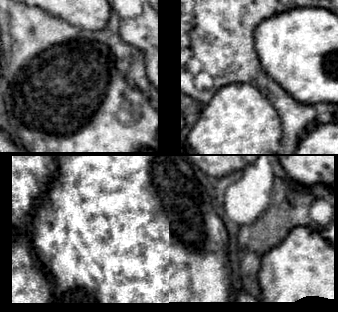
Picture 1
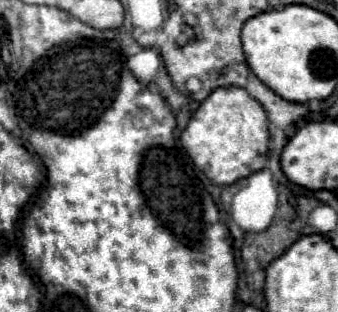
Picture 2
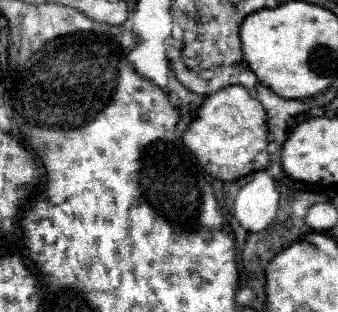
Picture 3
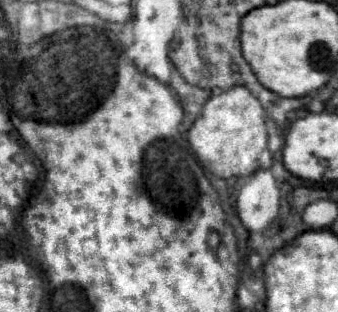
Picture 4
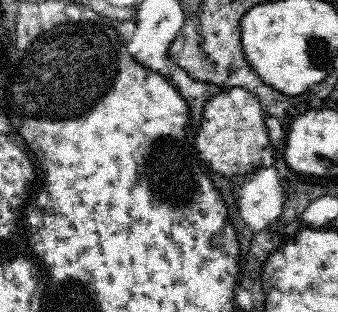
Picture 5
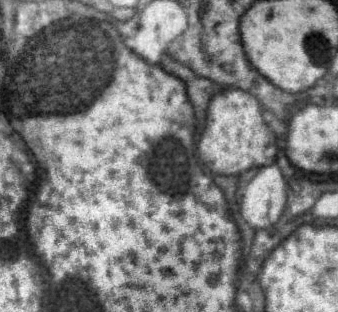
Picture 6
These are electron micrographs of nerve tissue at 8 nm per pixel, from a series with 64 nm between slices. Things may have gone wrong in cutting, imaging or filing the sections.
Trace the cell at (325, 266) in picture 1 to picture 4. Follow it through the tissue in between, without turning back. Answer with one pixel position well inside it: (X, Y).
(322, 298)

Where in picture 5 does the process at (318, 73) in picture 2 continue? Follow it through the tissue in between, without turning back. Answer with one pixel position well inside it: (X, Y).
(292, 44)

